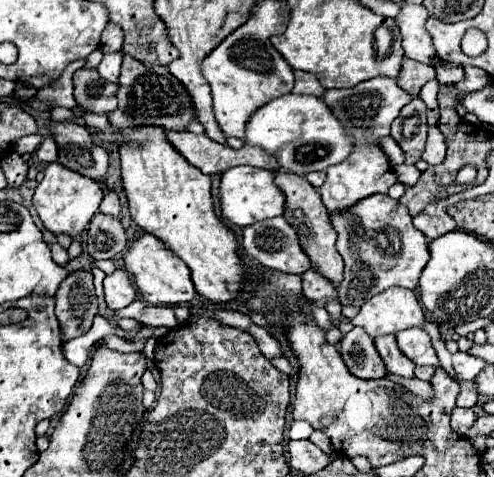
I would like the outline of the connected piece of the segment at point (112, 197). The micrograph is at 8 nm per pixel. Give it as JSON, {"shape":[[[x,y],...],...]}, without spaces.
{"shape":[[[108,192],[100,204],[100,212],[102,214],[110,214],[114,218],[120,218],[120,212],[118,212],[118,196],[114,192]]]}

